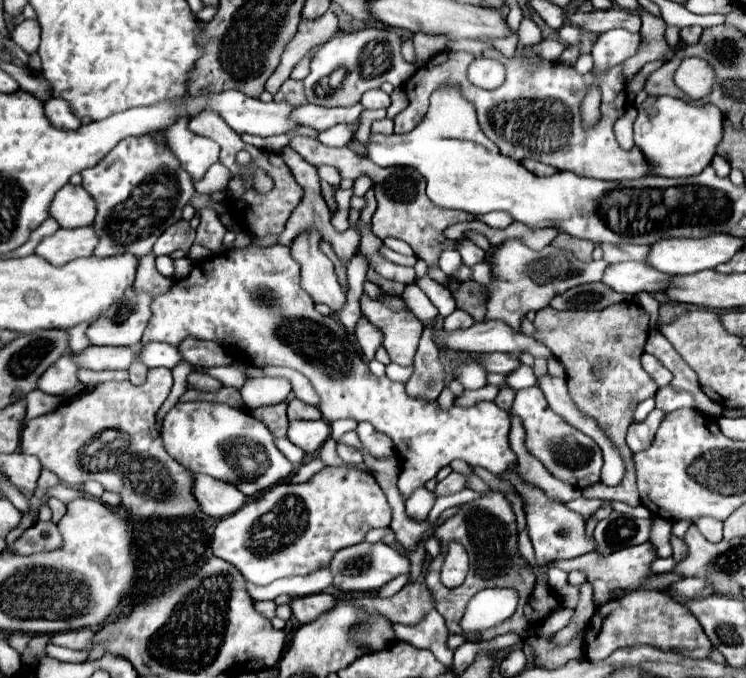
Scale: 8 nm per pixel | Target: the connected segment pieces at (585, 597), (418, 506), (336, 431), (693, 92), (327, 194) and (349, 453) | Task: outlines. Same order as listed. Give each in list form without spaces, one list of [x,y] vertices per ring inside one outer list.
[[[584,582],[580,586],[580,600],[578,600],[578,606],[574,608],[574,616],[566,628],[562,628],[558,634],[554,634],[554,642],[566,644],[572,638],[576,638],[580,634],[580,630],[584,630],[588,626],[594,612],[596,612],[596,608],[592,602],[592,584]]]
[[[418,488],[408,500],[406,500],[406,514],[408,518],[416,520],[416,522],[424,522],[428,520],[428,514],[434,506],[434,496],[430,490],[426,488]]]
[[[352,418],[332,422],[332,424],[330,424],[330,428],[332,428],[332,438],[336,440],[336,438],[340,438],[342,434],[346,434],[346,432],[354,430],[354,428],[356,428],[356,424],[358,424],[358,422],[356,422],[356,420],[352,420]]]
[[[684,58],[680,68],[676,70],[674,80],[676,80],[676,86],[682,88],[692,100],[698,100],[712,90],[714,74],[712,74],[712,68],[704,64],[704,60]]]
[[[321,180],[321,192],[324,200],[328,204],[332,214],[335,214],[338,211],[338,205],[334,198],[333,190],[330,184]]]
[[[338,444],[338,456],[352,464],[352,462],[362,462],[362,452],[358,448],[352,448],[352,446],[344,446],[344,444]]]

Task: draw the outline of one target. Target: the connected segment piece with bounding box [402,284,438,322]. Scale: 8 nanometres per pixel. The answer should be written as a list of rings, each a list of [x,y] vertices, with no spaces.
[[[408,284],[402,292],[402,300],[406,302],[406,306],[422,320],[422,322],[430,322],[436,318],[438,310],[436,306],[428,300],[428,296],[416,286],[416,284]]]

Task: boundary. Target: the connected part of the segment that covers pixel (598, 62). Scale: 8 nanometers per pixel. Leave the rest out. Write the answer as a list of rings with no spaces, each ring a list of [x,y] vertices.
[[[610,30],[600,34],[598,42],[590,52],[594,60],[592,74],[600,76],[602,72],[622,64],[624,60],[636,54],[638,46],[640,46],[640,34],[632,34],[628,30]]]

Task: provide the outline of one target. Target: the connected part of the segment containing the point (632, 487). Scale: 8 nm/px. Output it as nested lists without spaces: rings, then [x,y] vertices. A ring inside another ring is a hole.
[[[620,302],[612,304],[600,312],[584,312],[584,310],[568,310],[560,312],[552,306],[546,306],[536,312],[534,318],[534,338],[548,346],[552,356],[562,360],[568,374],[568,394],[574,400],[576,408],[582,414],[596,420],[596,424],[606,432],[606,436],[614,442],[618,452],[626,462],[626,474],[622,484],[610,487],[598,482],[582,489],[586,499],[620,500],[630,506],[638,506],[636,492],[636,472],[632,462],[632,452],[626,446],[626,428],[632,424],[632,410],[646,398],[654,396],[658,386],[640,366],[640,356],[644,352],[644,344],[648,338],[650,316],[636,302]]]

